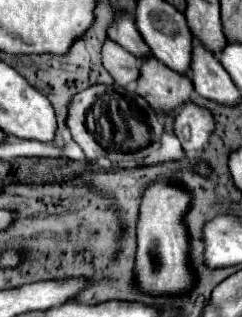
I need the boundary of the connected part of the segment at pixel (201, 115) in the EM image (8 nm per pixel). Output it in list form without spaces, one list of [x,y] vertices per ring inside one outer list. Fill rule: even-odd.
[[[184,104],[174,120],[174,134],[182,142],[182,150],[188,160],[198,160],[200,152],[208,144],[208,136],[214,128],[212,114],[196,104]]]

